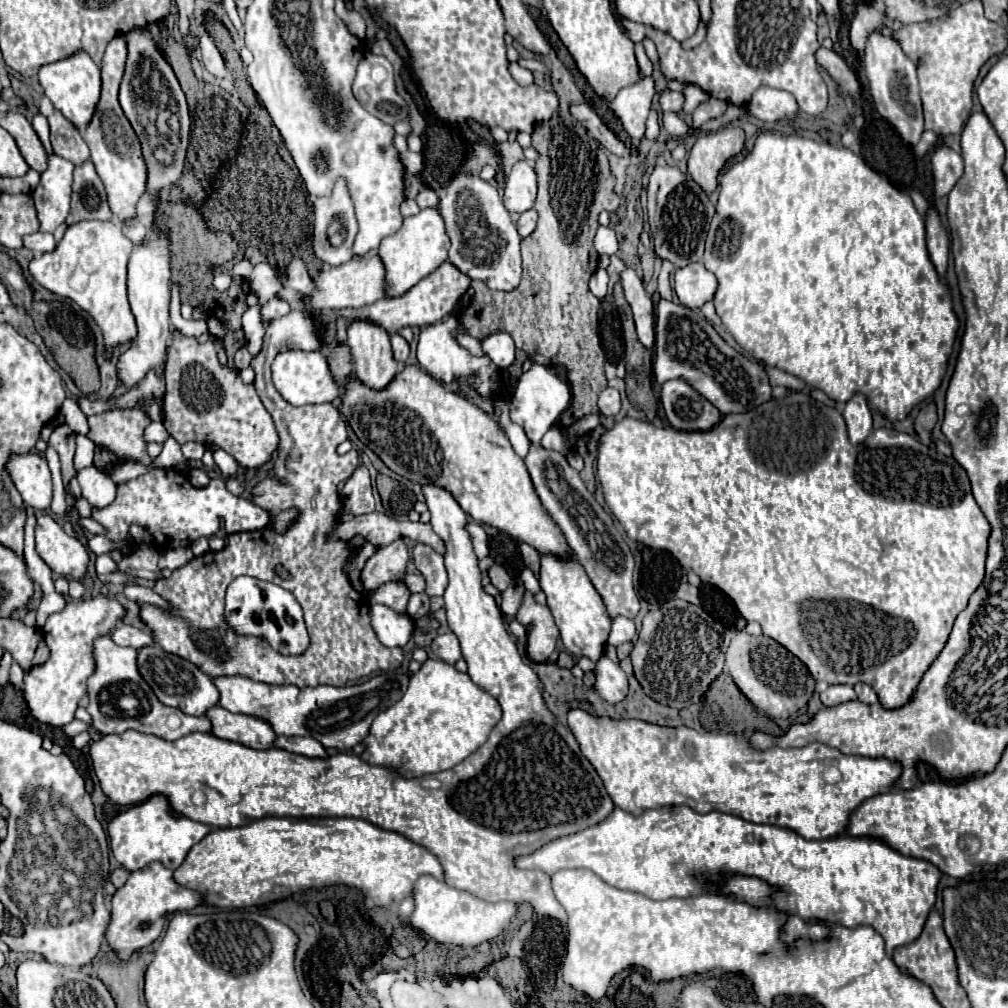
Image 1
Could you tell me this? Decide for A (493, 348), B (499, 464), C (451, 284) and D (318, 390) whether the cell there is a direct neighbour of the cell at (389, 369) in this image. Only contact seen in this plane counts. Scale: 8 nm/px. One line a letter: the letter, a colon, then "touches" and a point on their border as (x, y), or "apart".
A: apart
B: touches (361, 379)
C: touches (373, 321)
D: apart

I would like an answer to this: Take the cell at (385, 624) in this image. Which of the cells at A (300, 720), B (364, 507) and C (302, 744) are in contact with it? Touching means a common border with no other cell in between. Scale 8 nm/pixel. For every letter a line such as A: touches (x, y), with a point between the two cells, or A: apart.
A: apart
B: apart
C: apart

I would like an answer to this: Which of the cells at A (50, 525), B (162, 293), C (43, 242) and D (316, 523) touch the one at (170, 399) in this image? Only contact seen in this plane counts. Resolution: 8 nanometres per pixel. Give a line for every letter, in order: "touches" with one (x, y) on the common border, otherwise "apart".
A: apart
B: touches (166, 350)
C: apart
D: touches (269, 415)

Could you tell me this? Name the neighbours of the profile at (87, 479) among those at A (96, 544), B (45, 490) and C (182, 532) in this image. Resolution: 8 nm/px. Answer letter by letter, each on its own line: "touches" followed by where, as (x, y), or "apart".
A: apart
B: apart
C: touches (110, 503)

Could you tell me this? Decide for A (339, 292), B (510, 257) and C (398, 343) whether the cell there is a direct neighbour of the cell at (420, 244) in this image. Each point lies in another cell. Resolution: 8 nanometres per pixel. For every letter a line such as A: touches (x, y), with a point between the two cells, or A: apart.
A: touches (385, 272)
B: touches (446, 230)
C: apart

